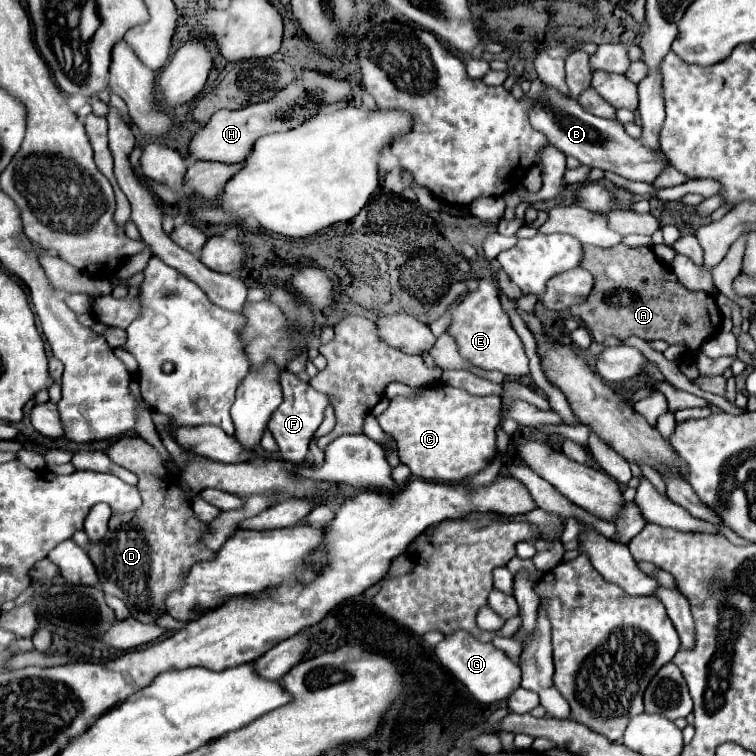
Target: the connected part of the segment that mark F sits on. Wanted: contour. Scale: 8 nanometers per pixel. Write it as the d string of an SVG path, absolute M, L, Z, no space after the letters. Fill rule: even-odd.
M282 372L280 378L282 390L284 390L284 402L282 406L270 416L268 430L272 432L276 444L278 444L278 460L288 462L288 464L302 464L306 454L308 454L308 442L318 430L322 418L324 418L324 408L328 406L328 396L322 392L316 392L308 382L300 380L296 374Z

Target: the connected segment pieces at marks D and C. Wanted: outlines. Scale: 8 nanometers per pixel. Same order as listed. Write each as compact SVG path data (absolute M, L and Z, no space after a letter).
M122 436L106 450L106 454L112 462L140 478L138 490L144 504L140 512L112 516L108 536L100 540L100 544L90 544L88 556L96 566L104 594L124 600L130 616L136 616L136 620L154 624L158 616L166 614L164 600L168 598L168 592L180 590L190 568L196 562L214 560L214 552L208 552L208 548L200 544L206 524L200 522L190 504L184 502L178 476L164 468L158 452L146 440Z
M430 384L414 388L414 396L396 396L388 408L378 416L378 424L388 432L396 444L400 462L406 464L414 476L430 482L464 482L486 468L496 458L496 424L500 422L500 396L472 396L462 388L448 384Z

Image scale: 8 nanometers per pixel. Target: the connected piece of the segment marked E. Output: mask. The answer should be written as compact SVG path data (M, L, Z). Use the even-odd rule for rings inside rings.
M480 280L480 286L474 292L466 292L456 300L450 314L452 322L446 328L446 332L456 340L458 352L464 360L482 370L500 370L506 376L528 374L528 356L518 334L510 324L508 314L500 306L494 280Z

